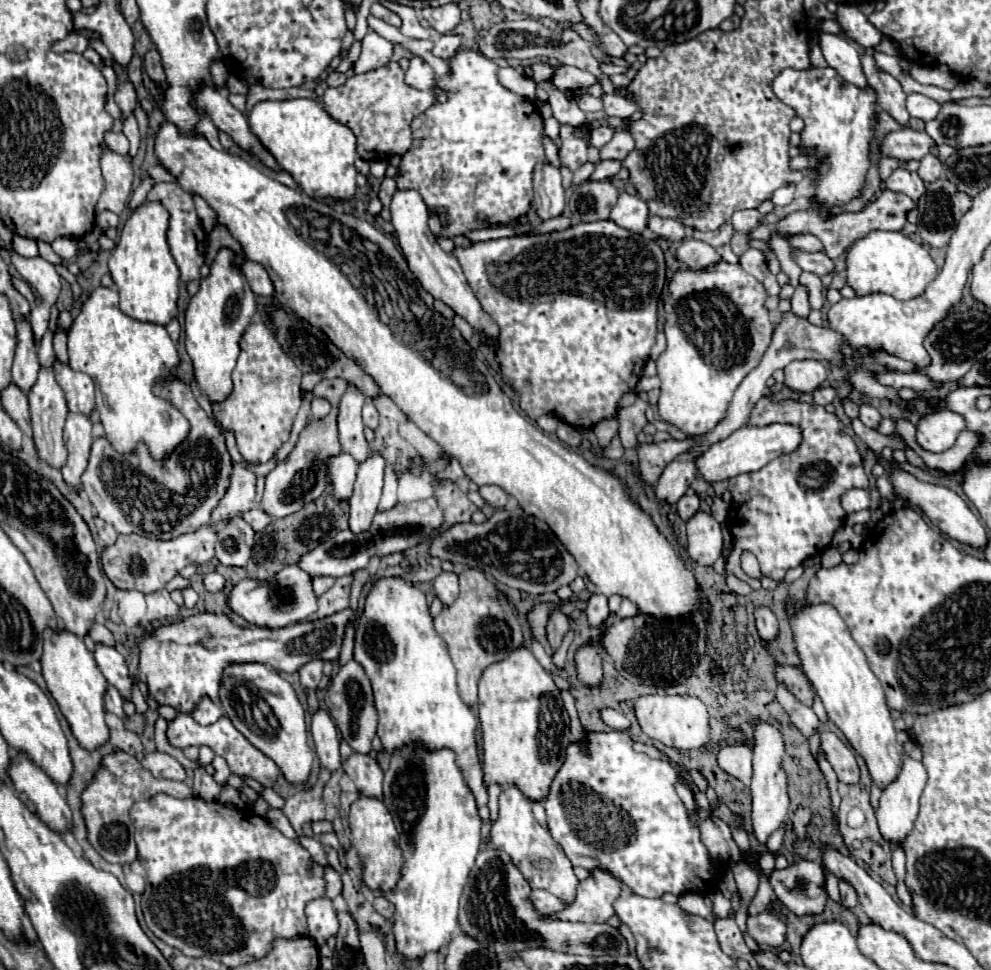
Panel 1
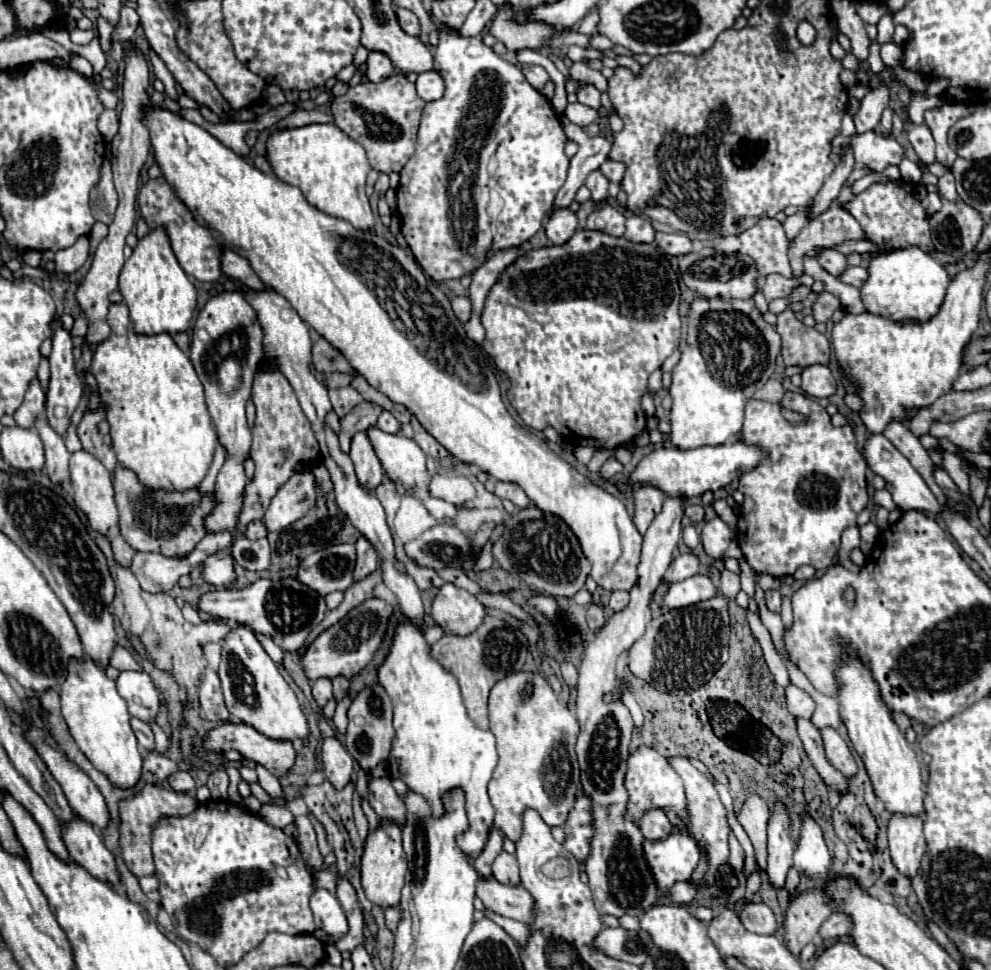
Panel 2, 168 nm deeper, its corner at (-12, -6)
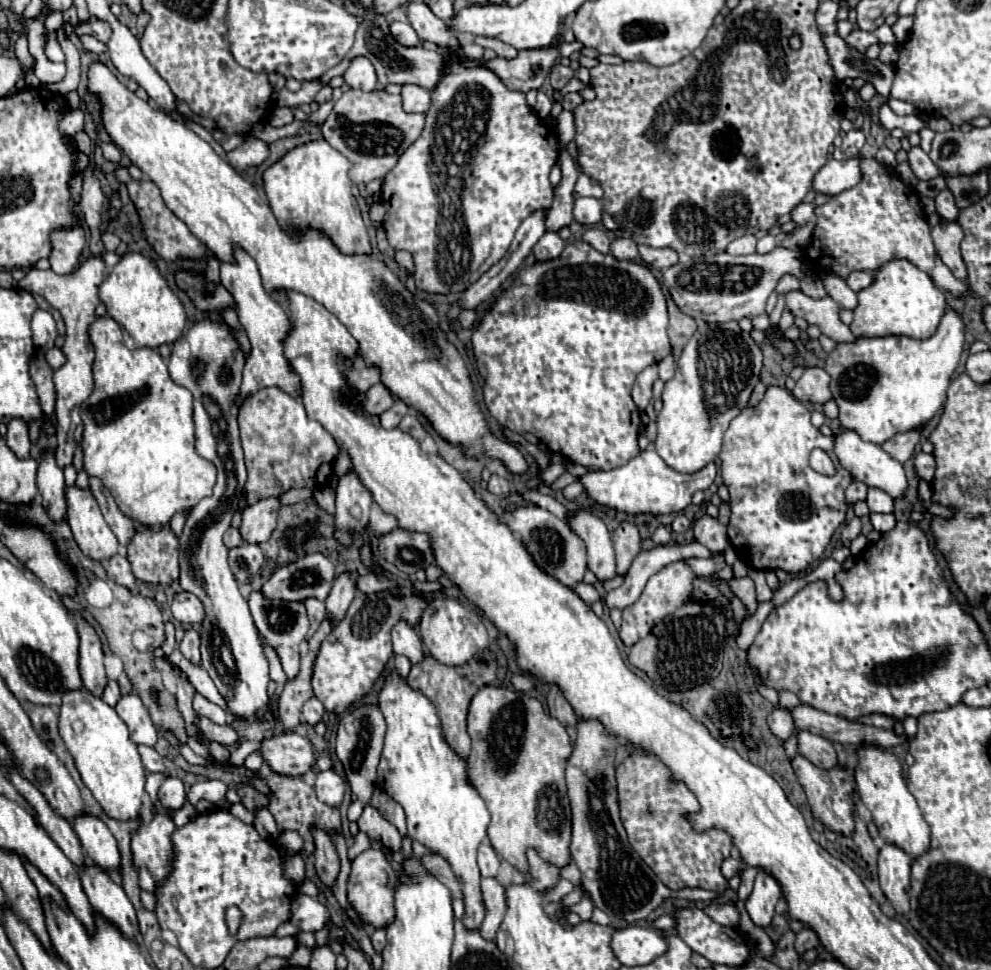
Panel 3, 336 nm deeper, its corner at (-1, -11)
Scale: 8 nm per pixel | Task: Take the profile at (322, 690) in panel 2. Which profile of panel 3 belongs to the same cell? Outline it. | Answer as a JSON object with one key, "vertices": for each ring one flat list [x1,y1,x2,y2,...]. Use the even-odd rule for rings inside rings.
{"vertices":[[311,698,311,700,307,700,305,706,303,706,303,720,305,720,307,724,315,726,315,724,323,718,323,712,325,712,323,704,321,704,317,698]]}

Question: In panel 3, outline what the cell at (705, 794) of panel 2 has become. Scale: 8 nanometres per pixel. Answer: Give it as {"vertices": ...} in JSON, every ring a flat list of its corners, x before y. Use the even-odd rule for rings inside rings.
{"vertices":[[631,752,631,756,617,766,617,800,621,810,621,822,629,836,629,844,669,890,703,888,703,890,723,892,727,888,727,880,723,878,719,868,721,862,731,854,731,840,721,830,707,830,703,834,693,832,685,814,687,810,699,808,697,798,685,788,685,784,671,782,671,772,665,768,665,764,661,764,655,756]]}

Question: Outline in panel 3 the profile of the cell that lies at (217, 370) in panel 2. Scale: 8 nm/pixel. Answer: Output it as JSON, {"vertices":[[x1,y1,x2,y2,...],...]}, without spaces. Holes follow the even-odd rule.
{"vertices":[[209,318,191,326,187,336,183,334,173,342,169,358,169,374,175,384,185,386,193,394,193,420,197,428,197,452,217,466,217,484,211,498,201,500,187,516,183,534,179,536,179,564,183,590,195,594,203,608,205,618,201,622,201,666,209,672,221,696,227,700,233,714,251,718,257,708,269,702,267,684,269,668,261,650,257,630,241,596,233,572,227,564,227,548,223,534,231,526,233,512,247,480,243,450,237,428,237,404,235,396,241,386,241,370,245,366,245,354,239,350,237,340,231,336,227,324,213,322],[231,648,231,662,229,662]]}

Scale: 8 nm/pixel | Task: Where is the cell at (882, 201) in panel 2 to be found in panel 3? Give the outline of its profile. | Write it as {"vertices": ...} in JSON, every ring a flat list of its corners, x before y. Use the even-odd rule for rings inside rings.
{"vertices":[[863,158,859,184,831,196,823,206,817,206,815,216,817,226,811,244,803,250,803,258,813,272,831,272,845,280,855,270,875,272,883,264,903,258,923,270,943,292,951,292,953,296,967,294,967,284,957,280,937,258,919,194,905,186,891,168,875,158]]}

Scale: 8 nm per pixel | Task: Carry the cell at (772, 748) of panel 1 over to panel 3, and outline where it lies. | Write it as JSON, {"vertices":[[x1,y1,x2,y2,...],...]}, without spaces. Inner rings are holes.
{"vertices":[[757,872,753,892,745,904,755,926,767,928,771,924,779,896,781,896,781,888,779,888,777,880,773,880,773,876,769,876,765,872]]}

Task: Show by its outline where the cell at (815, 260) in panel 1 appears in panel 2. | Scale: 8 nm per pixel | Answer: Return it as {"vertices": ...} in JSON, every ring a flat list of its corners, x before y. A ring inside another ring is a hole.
{"vertices":[[846,267,846,271,842,275,838,275,838,279,842,283,854,285,854,287,860,287,866,281,866,277,868,277,868,273,864,267]]}

